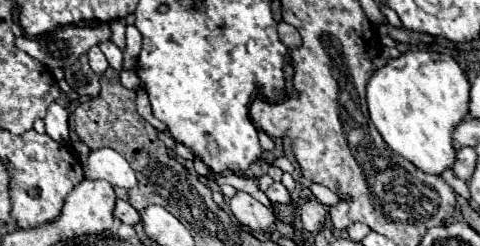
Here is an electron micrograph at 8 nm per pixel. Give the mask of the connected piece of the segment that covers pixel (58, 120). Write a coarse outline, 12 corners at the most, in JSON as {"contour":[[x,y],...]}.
{"contour":[[51,103],[45,115],[47,135],[69,145],[67,109]]}

